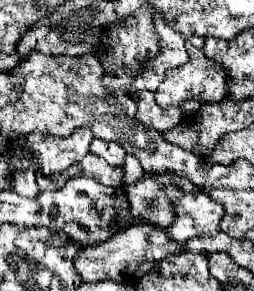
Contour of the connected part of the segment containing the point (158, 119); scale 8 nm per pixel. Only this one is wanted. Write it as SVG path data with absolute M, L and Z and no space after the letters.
M140 90L136 96L136 104L138 104L138 112L136 118L138 122L142 122L148 128L154 128L158 132L166 132L172 130L178 122L182 122L184 112L178 106L172 108L160 108L154 100L154 94L148 90Z

